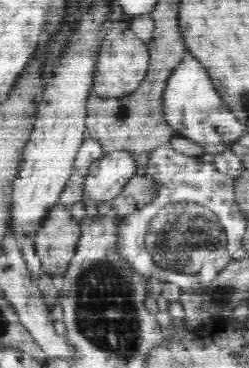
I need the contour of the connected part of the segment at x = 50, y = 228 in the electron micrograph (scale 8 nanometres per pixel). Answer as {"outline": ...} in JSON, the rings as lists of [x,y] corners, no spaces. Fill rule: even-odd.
{"outline":[[[58,203],[48,210],[33,238],[43,272],[63,277],[75,253],[79,230],[69,207]]]}

